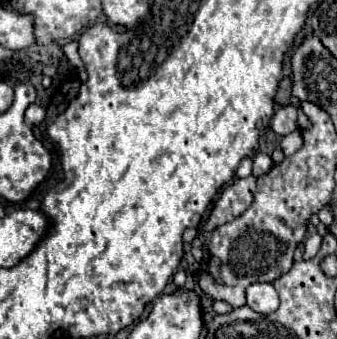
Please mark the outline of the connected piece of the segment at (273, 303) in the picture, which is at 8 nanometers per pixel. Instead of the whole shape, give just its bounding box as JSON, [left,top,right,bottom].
[247,284,279,314]

